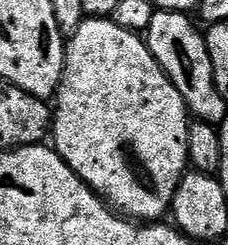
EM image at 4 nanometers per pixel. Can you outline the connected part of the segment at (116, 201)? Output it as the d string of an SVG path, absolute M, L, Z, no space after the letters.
M87 17L79 24L77 31L70 34L65 45L63 82L59 84L57 100L53 105L53 141L55 137L53 148L56 153L61 155L61 159L65 159L65 163L69 163L69 167L77 176L98 197L102 197L116 213L139 223L155 223L168 216L177 187L181 183L184 173L189 169L187 152L189 151L190 130L189 110L181 91L177 91L177 87L169 79L169 75L165 75L165 71L157 63L157 59L149 51L146 40L140 34L127 31L125 27L119 27L117 23L113 23L105 17Z

